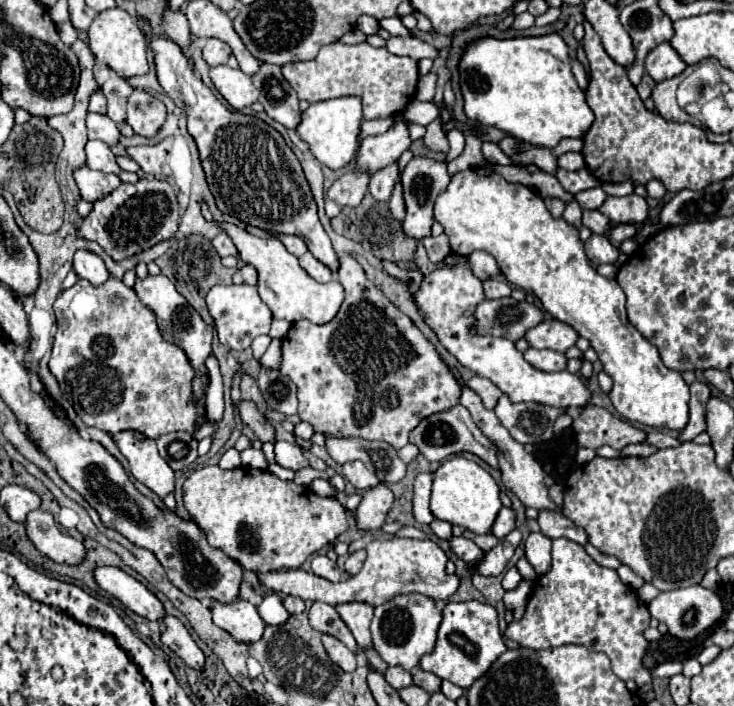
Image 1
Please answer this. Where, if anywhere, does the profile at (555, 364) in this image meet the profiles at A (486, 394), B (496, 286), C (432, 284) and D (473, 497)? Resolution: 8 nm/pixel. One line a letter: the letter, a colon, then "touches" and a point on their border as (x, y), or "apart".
A: apart
B: apart
C: touches (537, 367)
D: apart

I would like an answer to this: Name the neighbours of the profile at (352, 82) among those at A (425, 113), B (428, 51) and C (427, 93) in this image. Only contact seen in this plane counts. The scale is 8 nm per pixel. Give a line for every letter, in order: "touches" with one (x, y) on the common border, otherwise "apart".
A: touches (407, 105)
B: touches (400, 55)
C: touches (416, 86)

